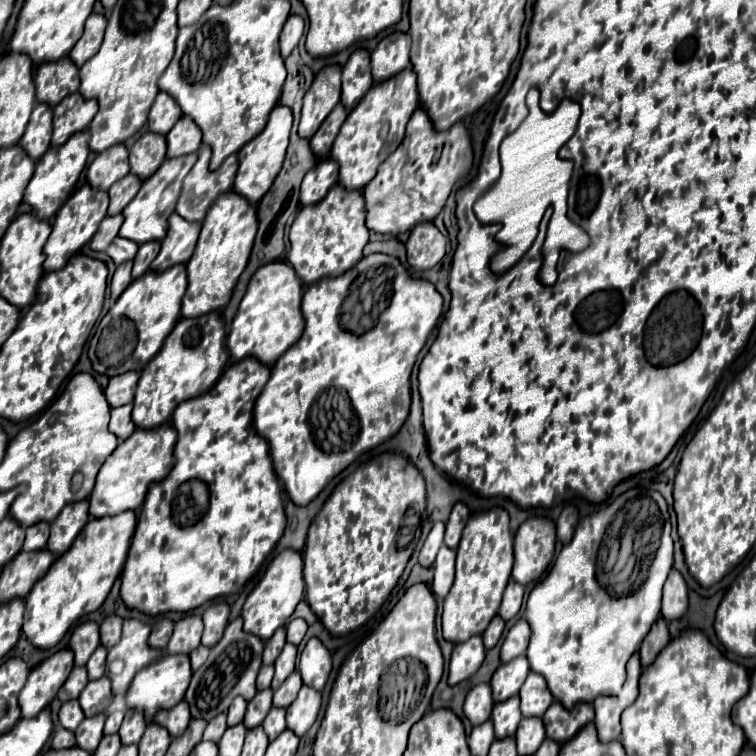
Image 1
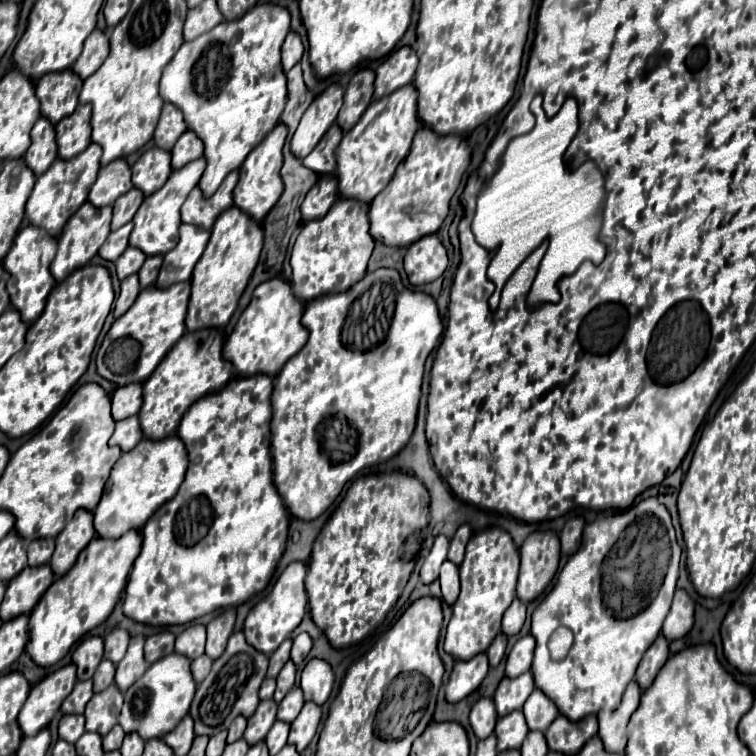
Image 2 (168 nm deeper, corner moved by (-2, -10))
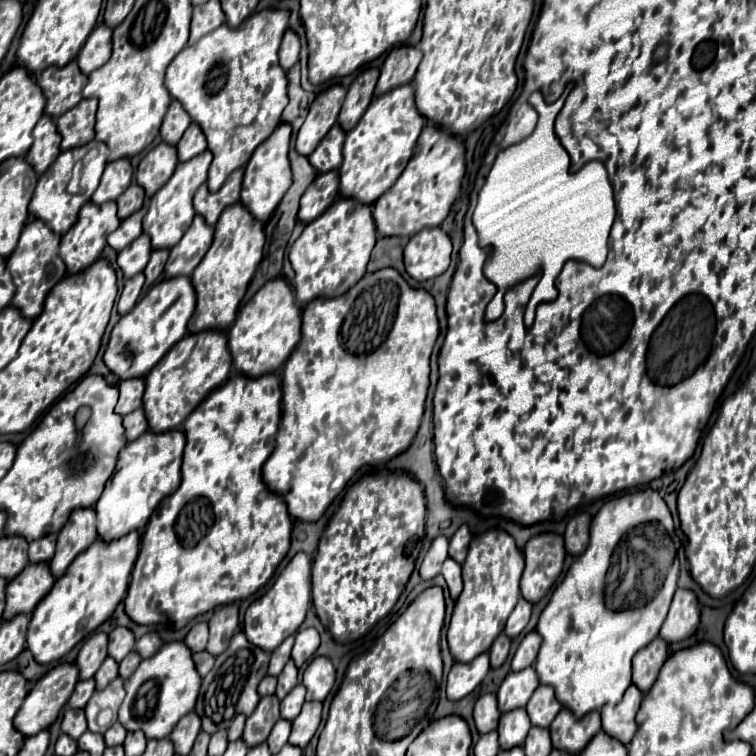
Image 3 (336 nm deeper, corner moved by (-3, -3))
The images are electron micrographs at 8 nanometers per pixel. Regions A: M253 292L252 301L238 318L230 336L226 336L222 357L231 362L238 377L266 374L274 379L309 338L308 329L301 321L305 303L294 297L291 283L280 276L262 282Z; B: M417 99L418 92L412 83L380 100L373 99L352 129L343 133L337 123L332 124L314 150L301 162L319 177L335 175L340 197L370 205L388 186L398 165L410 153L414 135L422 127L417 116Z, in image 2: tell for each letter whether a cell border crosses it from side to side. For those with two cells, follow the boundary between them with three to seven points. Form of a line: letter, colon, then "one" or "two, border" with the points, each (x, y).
A: one
B: two, border (343, 133), (334, 157), (336, 161), (335, 174)

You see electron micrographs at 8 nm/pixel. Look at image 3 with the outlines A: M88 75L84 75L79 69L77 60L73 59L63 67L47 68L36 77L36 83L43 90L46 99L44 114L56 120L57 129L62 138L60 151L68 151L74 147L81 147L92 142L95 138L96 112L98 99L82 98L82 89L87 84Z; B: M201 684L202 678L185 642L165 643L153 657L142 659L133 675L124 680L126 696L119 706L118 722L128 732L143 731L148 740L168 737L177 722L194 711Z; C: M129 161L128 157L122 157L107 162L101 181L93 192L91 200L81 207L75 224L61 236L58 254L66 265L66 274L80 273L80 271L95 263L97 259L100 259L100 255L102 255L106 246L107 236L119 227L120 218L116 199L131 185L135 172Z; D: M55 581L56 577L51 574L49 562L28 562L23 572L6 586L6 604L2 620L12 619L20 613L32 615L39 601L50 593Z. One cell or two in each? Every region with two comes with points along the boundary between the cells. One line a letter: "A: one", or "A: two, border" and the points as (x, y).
A: two, border (81, 97), (76, 104), (55, 119)
B: one
C: two, border (89, 200), (97, 204), (109, 200), (115, 201)
D: one

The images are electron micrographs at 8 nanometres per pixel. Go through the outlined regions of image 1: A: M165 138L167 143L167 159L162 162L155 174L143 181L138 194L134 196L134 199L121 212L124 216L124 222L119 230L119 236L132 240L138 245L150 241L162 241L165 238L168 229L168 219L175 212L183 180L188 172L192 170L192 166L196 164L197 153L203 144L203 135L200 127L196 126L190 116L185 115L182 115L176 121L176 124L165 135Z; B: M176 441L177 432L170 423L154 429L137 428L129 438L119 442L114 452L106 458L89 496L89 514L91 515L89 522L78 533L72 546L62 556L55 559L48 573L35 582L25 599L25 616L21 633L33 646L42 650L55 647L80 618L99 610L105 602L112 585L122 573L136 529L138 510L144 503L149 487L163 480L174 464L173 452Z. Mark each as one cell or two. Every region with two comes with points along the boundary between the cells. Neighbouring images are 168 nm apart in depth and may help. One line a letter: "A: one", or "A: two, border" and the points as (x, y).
A: two, border (196, 153), (186, 153), (167, 158)
B: two, border (137, 512), (132, 509), (126, 509), (113, 515), (91, 517)

